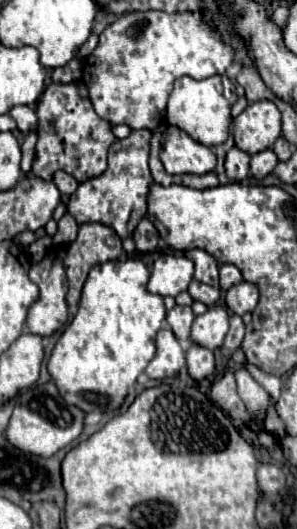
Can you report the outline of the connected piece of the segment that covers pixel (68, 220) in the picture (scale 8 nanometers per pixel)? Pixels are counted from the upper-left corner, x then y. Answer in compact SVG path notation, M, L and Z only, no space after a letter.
M64 213L64 217L58 221L58 233L54 235L56 245L70 245L78 235L78 223L72 219L72 215Z

